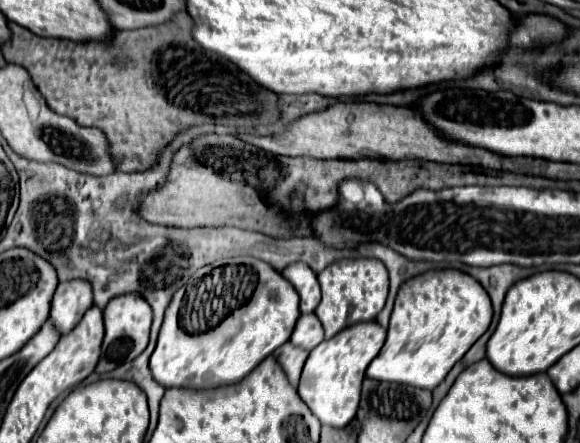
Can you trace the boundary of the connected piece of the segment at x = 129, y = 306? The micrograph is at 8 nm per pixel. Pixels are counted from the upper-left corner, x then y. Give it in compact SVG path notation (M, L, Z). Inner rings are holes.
M124 293L124 295L114 297L106 305L104 323L106 323L106 337L104 337L102 357L100 357L100 363L96 367L96 373L112 371L122 363L132 361L134 357L138 357L146 349L148 335L150 335L150 325L152 325L152 309L140 293Z

